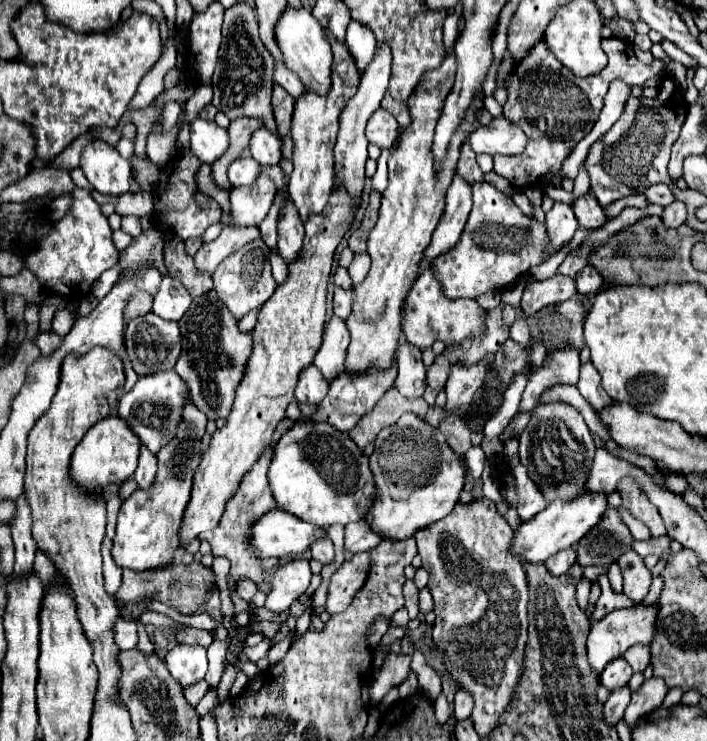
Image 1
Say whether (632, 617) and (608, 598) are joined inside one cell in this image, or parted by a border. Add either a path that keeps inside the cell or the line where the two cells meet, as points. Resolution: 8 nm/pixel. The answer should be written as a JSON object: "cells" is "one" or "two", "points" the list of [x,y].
{"cells":"two","points":[[592,623],[602,620],[605,616],[607,616],[607,614],[610,614],[611,612],[620,609],[632,608],[632,606],[636,606],[636,603]]}

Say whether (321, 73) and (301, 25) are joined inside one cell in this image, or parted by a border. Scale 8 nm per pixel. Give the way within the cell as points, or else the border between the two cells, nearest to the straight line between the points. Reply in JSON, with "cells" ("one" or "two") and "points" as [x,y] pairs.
{"cells":"one","points":[[308,45]]}

